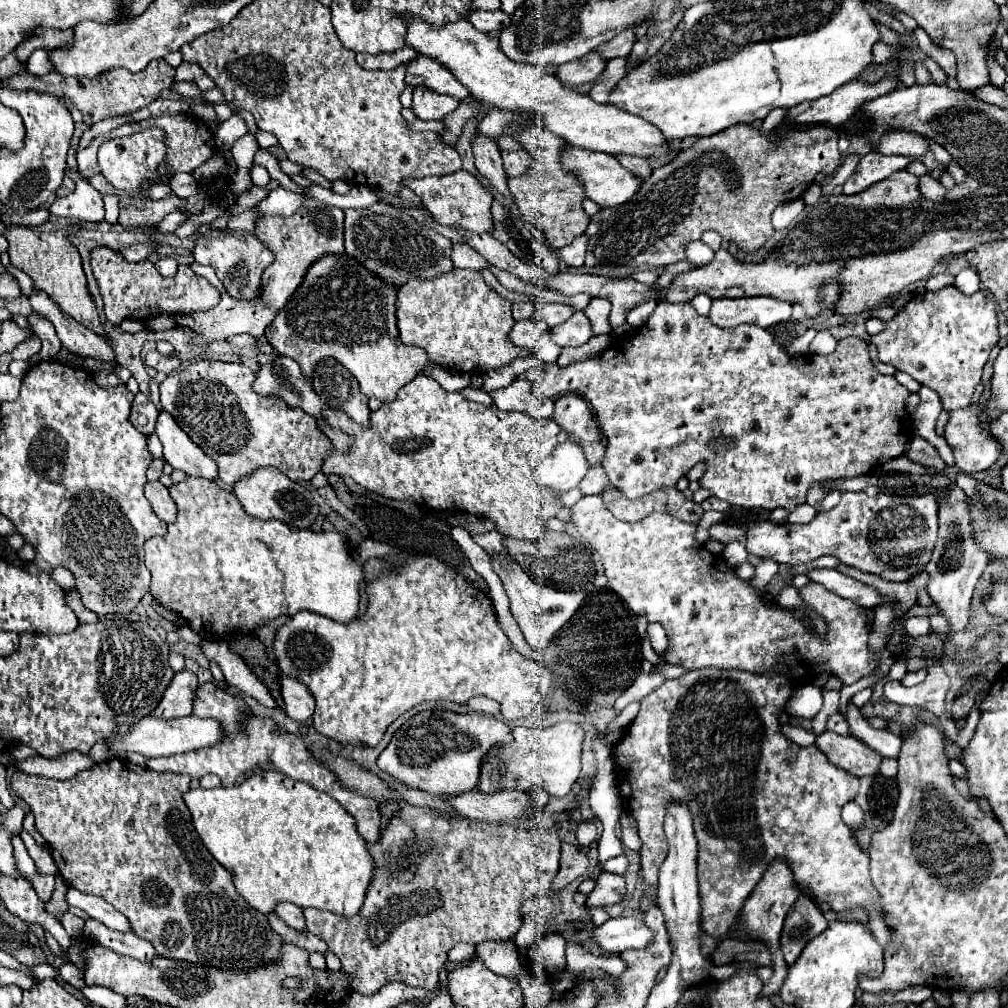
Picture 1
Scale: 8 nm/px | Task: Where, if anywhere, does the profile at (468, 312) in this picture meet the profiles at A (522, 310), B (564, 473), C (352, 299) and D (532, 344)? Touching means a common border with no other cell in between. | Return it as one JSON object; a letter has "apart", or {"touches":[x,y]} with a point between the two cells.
{"A":{"touches":[511,313]},"B":"apart","C":{"touches":[402,341]},"D":{"touches":[515,344]}}

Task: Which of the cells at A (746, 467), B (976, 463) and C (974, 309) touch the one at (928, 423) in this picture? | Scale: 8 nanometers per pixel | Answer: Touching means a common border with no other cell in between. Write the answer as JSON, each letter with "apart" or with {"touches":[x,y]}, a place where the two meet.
{"A":{"touches":[911,424]},"B":{"touches":[950,448]},"C":{"touches":[936,392]}}

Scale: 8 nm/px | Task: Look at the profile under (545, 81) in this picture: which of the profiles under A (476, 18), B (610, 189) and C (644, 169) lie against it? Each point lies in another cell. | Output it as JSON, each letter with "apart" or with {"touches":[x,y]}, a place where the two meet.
{"A":{"touches":[477,27]},"B":{"touches":[591,150]},"C":{"touches":[632,155]}}

